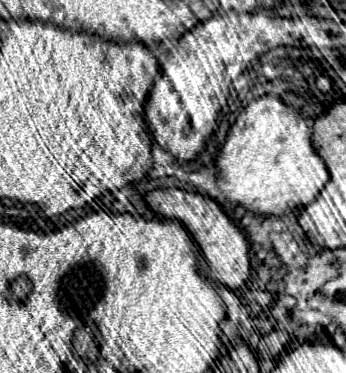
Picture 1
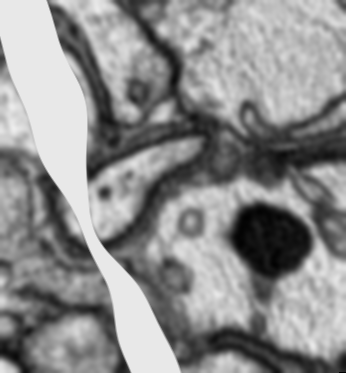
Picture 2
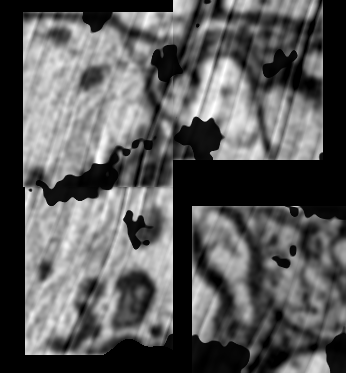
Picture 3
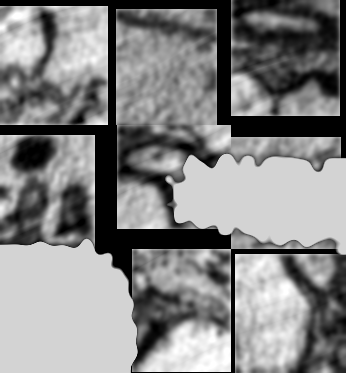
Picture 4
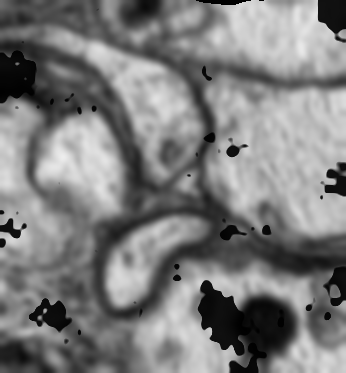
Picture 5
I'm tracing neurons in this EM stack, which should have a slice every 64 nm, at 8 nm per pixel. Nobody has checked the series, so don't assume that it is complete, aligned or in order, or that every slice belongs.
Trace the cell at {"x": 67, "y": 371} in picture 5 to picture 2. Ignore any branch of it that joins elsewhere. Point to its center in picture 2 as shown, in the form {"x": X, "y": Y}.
{"x": 3, "y": 327}

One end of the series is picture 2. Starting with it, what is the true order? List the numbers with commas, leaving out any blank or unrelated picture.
2, 5, 1, 4, 3

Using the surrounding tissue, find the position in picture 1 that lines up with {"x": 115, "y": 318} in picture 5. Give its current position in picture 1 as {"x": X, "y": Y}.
{"x": 232, "y": 291}

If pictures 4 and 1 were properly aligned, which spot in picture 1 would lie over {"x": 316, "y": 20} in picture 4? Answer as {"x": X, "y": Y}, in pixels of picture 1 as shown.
{"x": 335, "y": 48}

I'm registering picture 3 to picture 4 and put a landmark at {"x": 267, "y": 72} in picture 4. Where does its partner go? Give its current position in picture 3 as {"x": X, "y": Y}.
{"x": 250, "y": 52}

